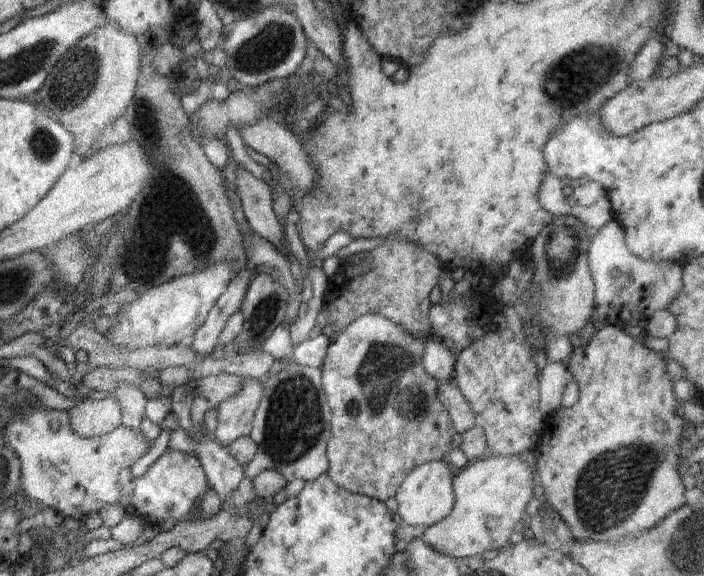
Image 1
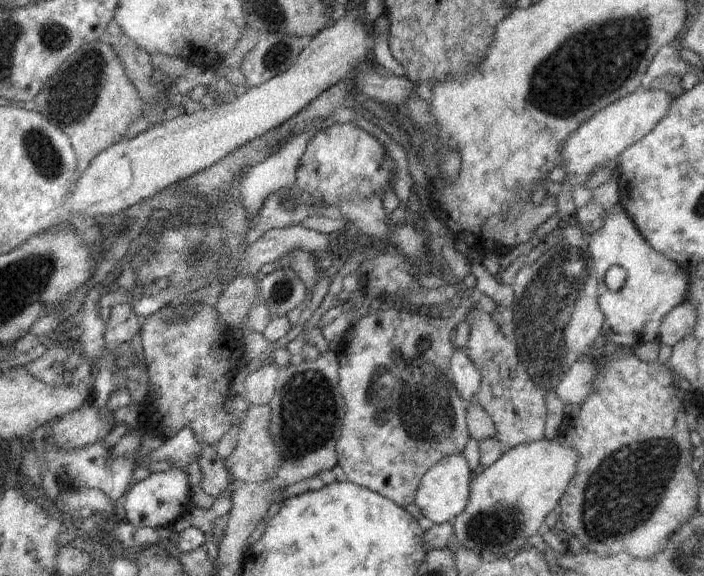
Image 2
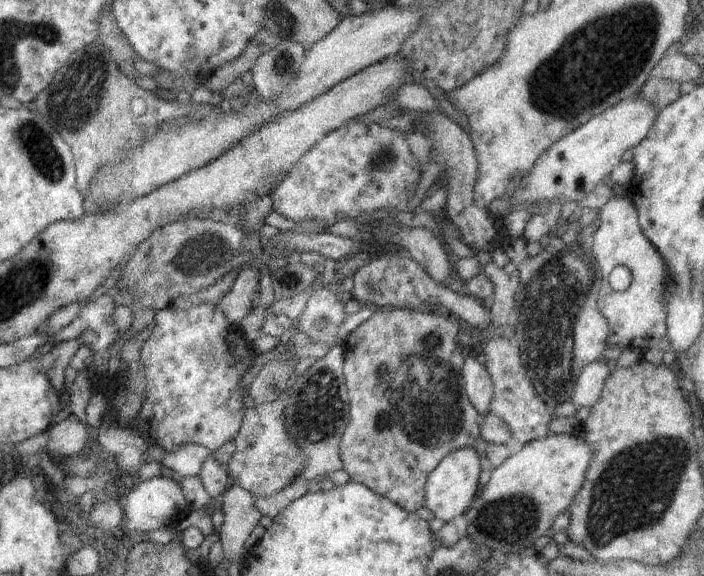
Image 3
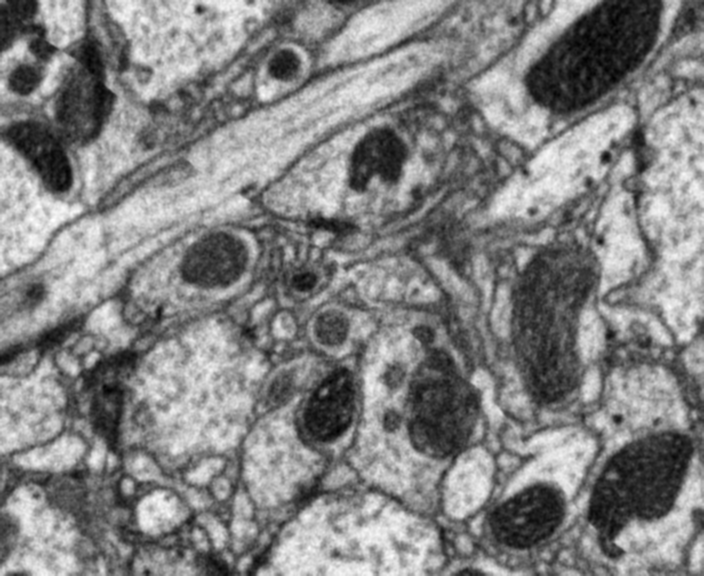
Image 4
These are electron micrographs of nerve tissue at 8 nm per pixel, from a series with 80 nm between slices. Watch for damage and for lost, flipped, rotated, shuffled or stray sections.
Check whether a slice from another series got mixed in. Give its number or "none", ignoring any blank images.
none

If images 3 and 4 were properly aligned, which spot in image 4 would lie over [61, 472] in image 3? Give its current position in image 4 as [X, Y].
[67, 478]

